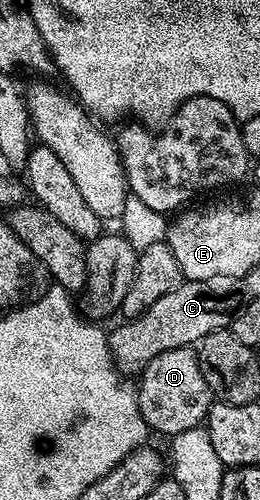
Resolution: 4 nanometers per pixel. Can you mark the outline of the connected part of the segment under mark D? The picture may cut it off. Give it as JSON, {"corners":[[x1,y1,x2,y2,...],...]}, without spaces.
{"corners":[[193,347,156,354,156,358,142,369,140,379,142,381,136,384,139,412,151,433,159,432,166,438,173,438,184,431,197,429,210,413,212,393]]}

